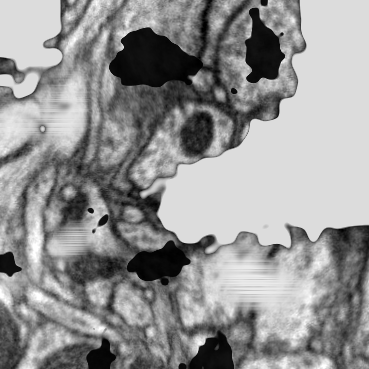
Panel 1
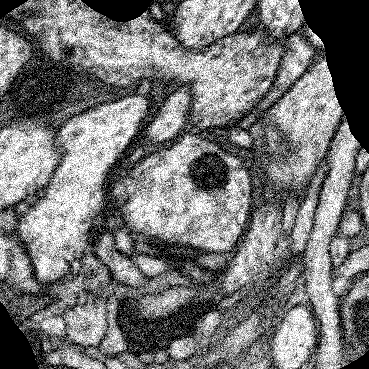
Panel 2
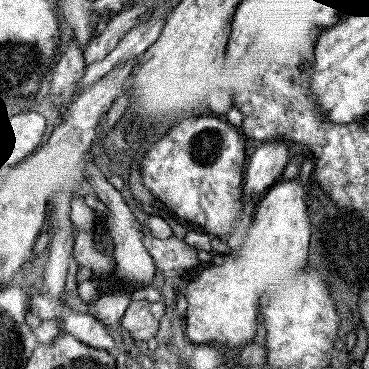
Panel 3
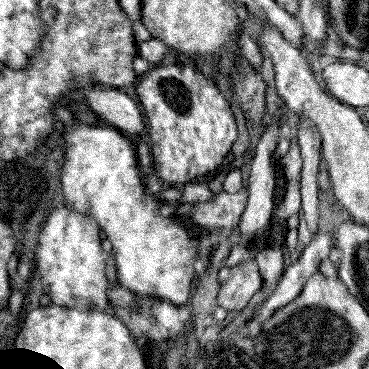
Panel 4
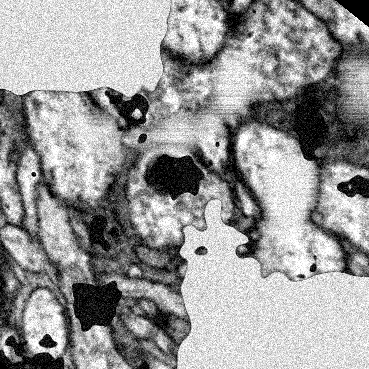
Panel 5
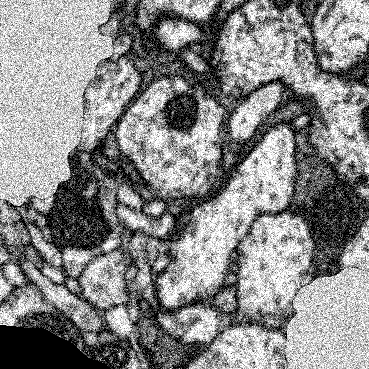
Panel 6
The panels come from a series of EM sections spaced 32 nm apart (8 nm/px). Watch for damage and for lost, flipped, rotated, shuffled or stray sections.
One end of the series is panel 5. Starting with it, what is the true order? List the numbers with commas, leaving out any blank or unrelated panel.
5, 3, 4, 1, 2, 6

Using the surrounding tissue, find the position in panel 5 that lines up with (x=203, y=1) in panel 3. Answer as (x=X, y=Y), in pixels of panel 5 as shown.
(x=42, y=95)

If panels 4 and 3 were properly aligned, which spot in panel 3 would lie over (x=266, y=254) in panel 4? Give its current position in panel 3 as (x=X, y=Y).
(x=119, y=296)

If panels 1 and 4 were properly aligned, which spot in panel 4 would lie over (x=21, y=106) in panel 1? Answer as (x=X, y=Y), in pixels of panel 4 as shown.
(x=343, y=69)

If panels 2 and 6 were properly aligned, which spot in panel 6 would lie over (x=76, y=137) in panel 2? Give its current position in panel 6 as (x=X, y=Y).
(x=269, y=200)

